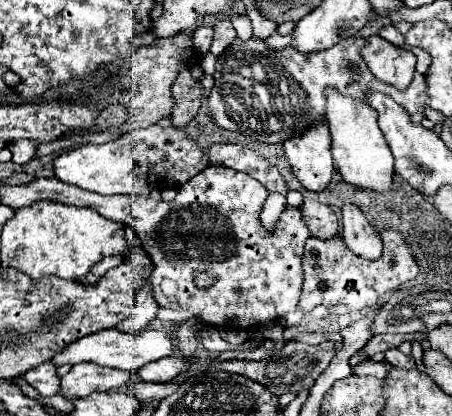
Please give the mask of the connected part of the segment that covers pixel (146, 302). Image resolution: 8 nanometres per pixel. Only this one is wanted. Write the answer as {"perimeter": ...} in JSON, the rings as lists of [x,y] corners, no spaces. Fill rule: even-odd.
{"perimeter":[[[148,277],[144,279],[144,285],[142,285],[142,289],[140,289],[140,293],[138,293],[138,299],[136,299],[136,305],[134,305],[134,311],[132,311],[132,315],[126,319],[126,321],[122,321],[120,325],[118,325],[118,329],[122,329],[122,331],[126,331],[126,333],[140,333],[154,317],[156,317],[156,313],[158,313],[158,303],[154,301],[154,295],[152,295],[152,291],[150,291],[150,281],[148,281]]]}

